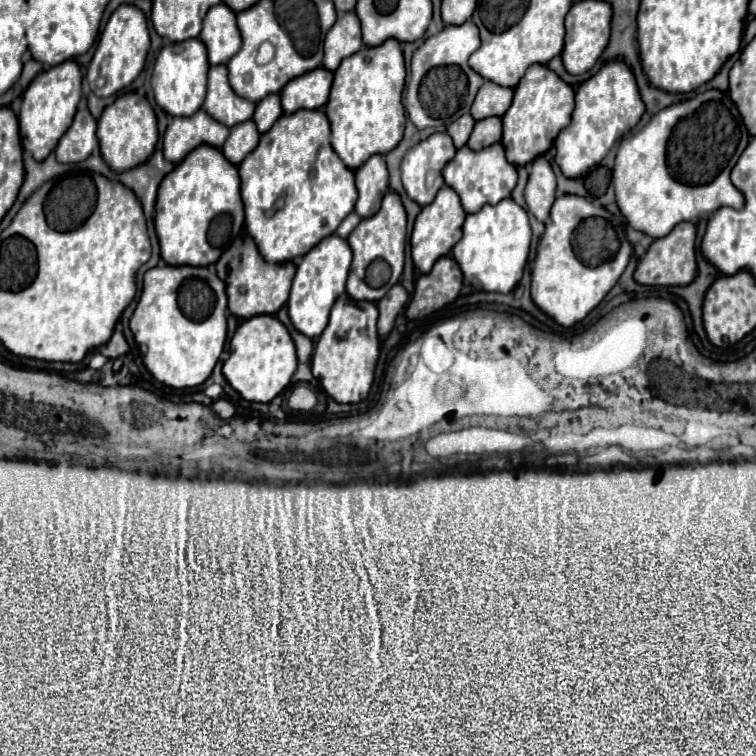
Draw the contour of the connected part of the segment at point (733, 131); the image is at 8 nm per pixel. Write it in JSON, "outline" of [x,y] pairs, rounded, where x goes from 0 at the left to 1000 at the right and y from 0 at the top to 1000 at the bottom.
{"outline":[[[934,119],[921,130],[899,138],[889,138],[870,151],[841,177],[823,183],[810,225],[810,246],[815,254],[815,270],[839,304],[857,310],[860,315],[881,312],[899,294],[918,294],[926,283],[947,280],[955,272],[981,275],[984,259],[966,241],[966,225],[989,193],[989,175],[981,156],[963,130],[952,119]]]}

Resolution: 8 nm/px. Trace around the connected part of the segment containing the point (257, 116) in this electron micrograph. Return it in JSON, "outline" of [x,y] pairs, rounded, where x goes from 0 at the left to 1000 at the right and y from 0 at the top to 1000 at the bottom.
{"outline":[[[360,124],[352,127],[349,132],[344,132],[339,138],[339,148],[336,148],[336,161],[344,177],[354,175],[354,169],[360,169],[360,164],[373,153],[373,140],[370,140],[370,127]]]}

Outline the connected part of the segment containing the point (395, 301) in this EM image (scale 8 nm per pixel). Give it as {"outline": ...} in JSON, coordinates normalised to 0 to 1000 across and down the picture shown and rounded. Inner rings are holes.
{"outline":[[[524,376],[513,384],[513,392],[508,392],[508,397],[503,397],[497,402],[503,410],[503,421],[500,421],[500,444],[503,447],[513,444],[526,413],[537,405],[537,399],[540,399],[540,386],[534,384],[532,376]]]}

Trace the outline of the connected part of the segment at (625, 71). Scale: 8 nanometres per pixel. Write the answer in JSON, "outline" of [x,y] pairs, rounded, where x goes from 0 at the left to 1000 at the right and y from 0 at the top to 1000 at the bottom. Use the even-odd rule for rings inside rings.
{"outline":[[[810,79],[799,85],[791,98],[775,106],[762,122],[762,143],[757,161],[735,183],[735,217],[749,235],[770,235],[783,220],[794,217],[812,188],[836,172],[847,153],[852,151],[852,135],[844,124],[844,114],[836,93],[823,79]]]}

